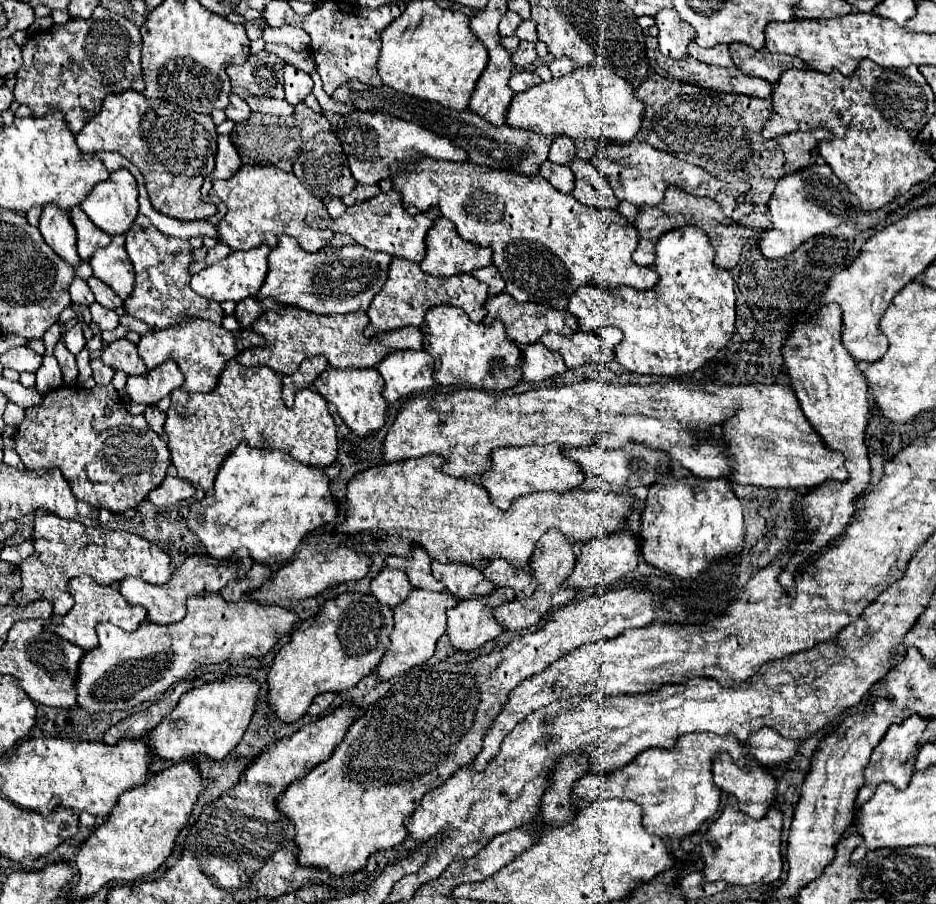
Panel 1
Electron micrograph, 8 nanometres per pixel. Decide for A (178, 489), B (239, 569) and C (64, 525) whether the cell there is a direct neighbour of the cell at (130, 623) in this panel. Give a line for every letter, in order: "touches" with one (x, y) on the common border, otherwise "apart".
A: apart
B: touches (130, 602)
C: touches (73, 598)

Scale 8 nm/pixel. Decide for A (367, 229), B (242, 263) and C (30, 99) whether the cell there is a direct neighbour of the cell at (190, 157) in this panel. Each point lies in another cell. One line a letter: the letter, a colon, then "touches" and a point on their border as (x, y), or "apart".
A: apart
B: apart
C: touches (102, 104)

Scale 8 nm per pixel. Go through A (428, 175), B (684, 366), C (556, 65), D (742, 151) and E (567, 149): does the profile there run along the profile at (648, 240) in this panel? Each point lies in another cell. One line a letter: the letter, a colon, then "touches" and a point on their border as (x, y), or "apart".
A: touches (636, 248)
B: touches (706, 236)
C: apart
D: apart
E: apart

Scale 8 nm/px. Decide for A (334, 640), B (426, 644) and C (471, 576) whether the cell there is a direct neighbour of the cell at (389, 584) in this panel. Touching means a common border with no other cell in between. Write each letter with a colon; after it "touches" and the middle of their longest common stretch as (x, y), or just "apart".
A: touches (380, 601)
B: touches (405, 600)
C: apart

